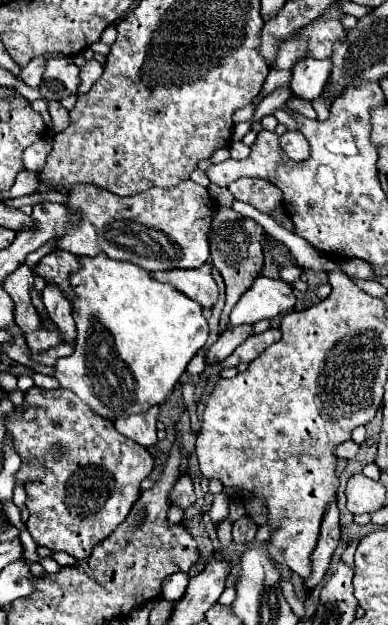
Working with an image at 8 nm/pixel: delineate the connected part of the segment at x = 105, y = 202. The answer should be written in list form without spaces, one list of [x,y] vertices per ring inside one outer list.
[[[191,179],[173,189],[151,187],[131,197],[119,197],[97,185],[73,185],[67,207],[77,213],[77,223],[69,225],[57,247],[95,257],[105,253],[109,259],[129,261],[147,271],[193,269],[209,259],[207,231],[213,219],[215,201],[209,191]]]

